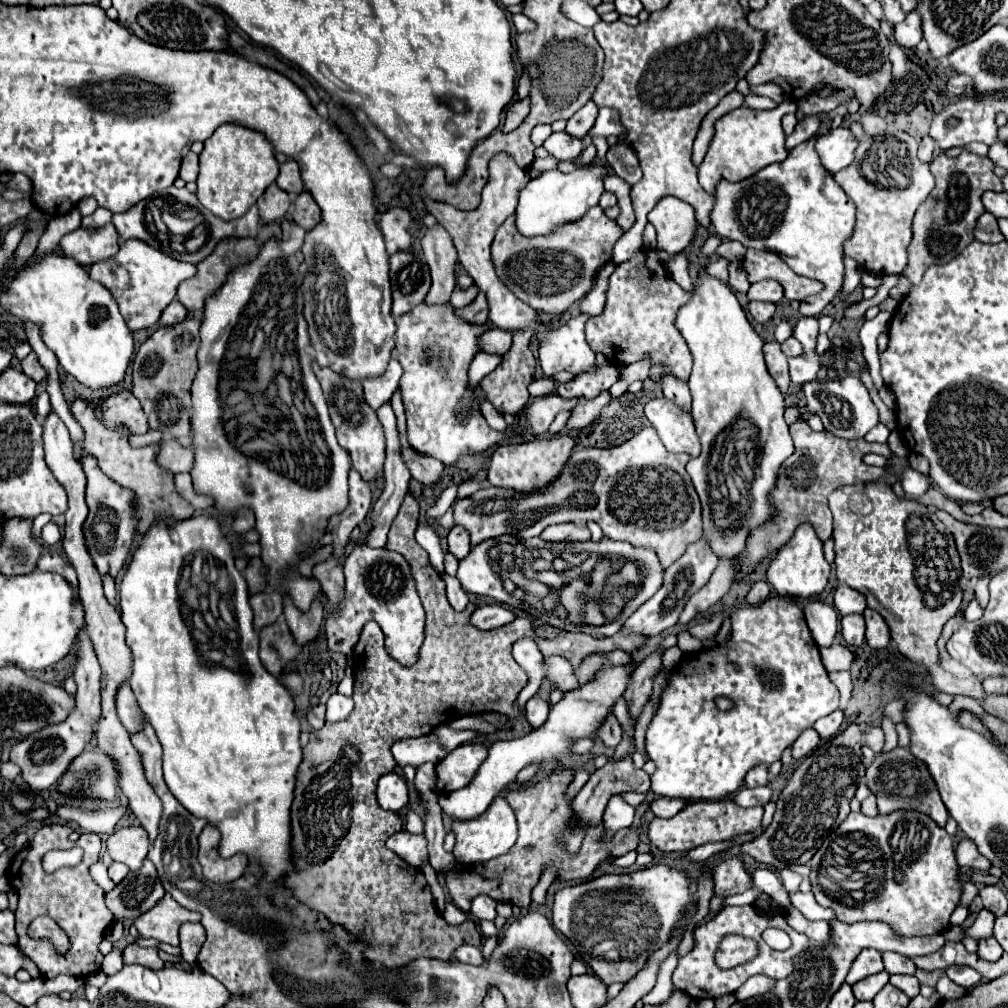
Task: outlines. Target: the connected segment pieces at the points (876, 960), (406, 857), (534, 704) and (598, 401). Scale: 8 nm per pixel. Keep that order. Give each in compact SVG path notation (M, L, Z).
M862 950L858 954L858 958L852 962L852 968L846 976L846 982L850 986L854 986L858 980L866 978L866 976L872 976L872 974L878 974L880 970L884 970L882 966L882 954L876 952L876 950Z
M402 830L402 832L392 834L386 840L386 846L394 854L398 854L406 864L410 864L414 868L420 868L422 864L428 862L428 850L426 850L426 838L424 838L424 834L416 836L416 834L410 834L410 832Z
M534 694L528 702L526 702L526 720L532 724L532 728L540 728L550 714L550 706L548 700L544 700L540 694Z
M602 392L600 396L596 396L594 400L586 400L586 398L578 398L578 404L574 406L572 410L572 416L566 424L568 430L582 430L586 428L588 424L592 424L598 416L600 416L600 410L612 400L612 396L608 392Z

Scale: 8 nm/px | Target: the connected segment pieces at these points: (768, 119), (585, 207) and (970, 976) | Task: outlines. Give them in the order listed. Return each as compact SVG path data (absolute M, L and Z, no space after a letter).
M784 102L776 110L752 110L752 108L736 108L722 116L716 122L716 134L714 140L704 156L704 162L698 168L698 180L700 186L714 196L716 186L720 180L728 182L740 182L750 176L754 176L758 170L762 170L768 164L786 160L788 152L784 146L784 130L780 126L780 118L784 114L796 112L794 102Z
M594 160L592 164L578 166L570 174L548 170L548 172L542 172L542 176L532 178L518 198L518 208L516 208L518 232L522 232L524 236L536 236L536 234L552 232L554 226L580 220L590 208L598 204L604 192L604 178L608 174L612 174L612 170L604 162Z
M950 966L950 968L946 968L946 974L952 982L956 982L958 986L964 986L964 988L972 988L982 980L980 972L976 972L970 966Z

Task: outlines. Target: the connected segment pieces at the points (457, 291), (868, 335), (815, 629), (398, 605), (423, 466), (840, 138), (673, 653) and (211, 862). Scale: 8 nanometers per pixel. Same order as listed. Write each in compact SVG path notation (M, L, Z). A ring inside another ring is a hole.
M470 286L470 288L454 288L452 290L452 294L450 294L450 304L454 306L454 308L462 308L462 306L468 306L474 298L476 298L476 294L478 294L478 288L476 286Z
M880 311L876 317L866 321L860 329L859 338L864 346L864 358L870 368L870 376L874 380L876 390L884 386L882 376L880 376L880 362L878 362L878 344L877 339L881 333L888 329L892 314L886 311Z
M810 600L804 606L804 614L816 644L832 646L838 632L838 612L820 600Z
M366 544L354 546L344 564L344 600L334 608L336 618L326 618L326 638L332 652L350 654L362 624L374 620L386 636L386 652L402 666L412 666L418 660L420 646L424 642L426 614L420 604L410 564L396 552L386 548L368 548Z
M396 392L396 396L392 396L392 408L398 420L398 434L400 434L400 452L402 452L402 460L406 464L406 468L410 470L412 478L418 480L424 486L436 486L442 476L444 476L444 464L440 464L440 460L436 458L428 458L428 456L420 456L416 452L412 452L408 440L406 440L406 418L404 418L404 406L400 400L400 392Z
M834 128L828 136L822 136L816 144L816 150L822 158L822 164L828 172L840 172L854 162L854 152L858 148L856 136L850 128Z
M674 646L674 648L670 648L670 650L664 652L664 656L662 656L662 664L664 664L666 670L672 670L672 668L678 664L680 658L682 658L682 652L680 652L678 646Z
M206 824L200 834L200 852L198 852L204 876L212 882L234 882L244 874L248 866L248 856L236 854L234 858L222 858L218 852L218 844L220 832L212 824Z

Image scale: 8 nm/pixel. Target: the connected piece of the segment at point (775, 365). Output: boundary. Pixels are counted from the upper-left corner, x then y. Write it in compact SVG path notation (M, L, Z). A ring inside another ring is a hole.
M766 342L764 344L764 356L766 356L766 366L770 376L776 380L780 392L786 394L790 386L790 376L788 376L788 358L782 354L778 342Z

